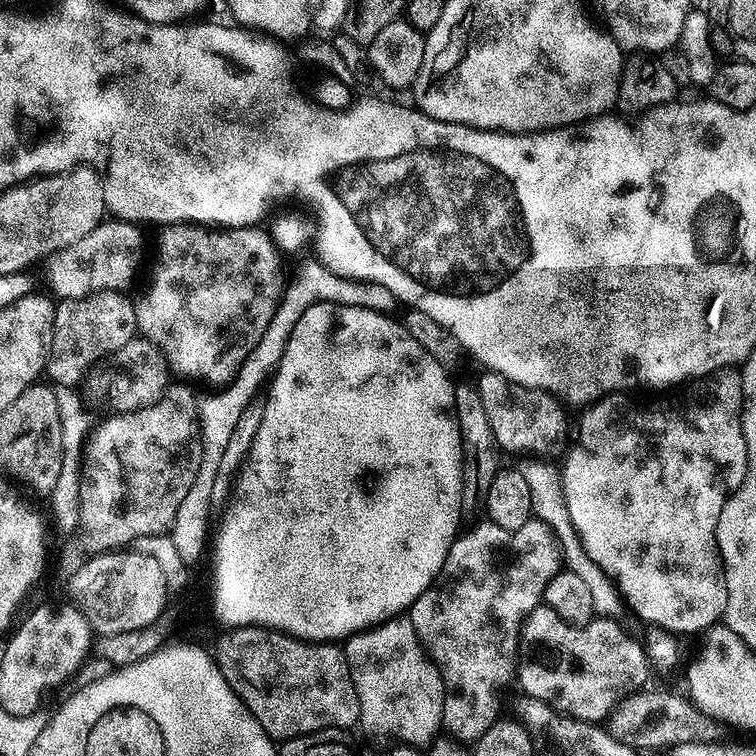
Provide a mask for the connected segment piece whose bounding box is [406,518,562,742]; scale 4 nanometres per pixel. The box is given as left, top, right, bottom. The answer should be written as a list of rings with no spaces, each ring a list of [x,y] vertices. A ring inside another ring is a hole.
[[[530,519],[526,522],[526,526],[520,527],[518,530],[511,532],[510,530],[502,530],[502,526],[491,522],[483,522],[484,524],[476,524],[472,529],[461,531],[456,537],[456,541],[450,546],[450,550],[446,554],[446,562],[442,566],[440,575],[435,584],[431,584],[422,595],[415,600],[412,607],[408,609],[406,616],[411,620],[414,630],[418,634],[420,643],[424,645],[425,652],[431,656],[432,661],[436,663],[440,669],[440,677],[444,683],[444,723],[443,727],[448,728],[447,735],[455,738],[460,742],[475,742],[482,738],[482,734],[486,734],[486,730],[490,730],[490,726],[494,726],[496,720],[501,719],[500,712],[500,691],[507,686],[508,683],[515,681],[518,676],[518,653],[520,651],[520,628],[524,624],[524,620],[534,609],[541,607],[544,599],[544,591],[550,582],[550,578],[554,573],[561,571],[562,561],[561,553],[558,551],[557,545],[554,543],[554,537],[548,527],[538,519]]]

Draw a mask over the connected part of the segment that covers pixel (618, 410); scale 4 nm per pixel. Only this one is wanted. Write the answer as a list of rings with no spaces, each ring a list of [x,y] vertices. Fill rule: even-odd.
[[[735,367],[719,368],[716,372],[711,372],[705,376],[697,376],[679,386],[669,386],[663,390],[644,390],[639,394],[633,394],[631,391],[612,392],[608,396],[601,396],[595,404],[587,405],[583,409],[584,417],[580,420],[580,433],[576,436],[576,445],[572,449],[567,449],[568,457],[562,463],[562,471],[560,473],[560,481],[562,482],[562,490],[564,491],[564,513],[568,515],[568,520],[572,524],[572,531],[576,533],[576,538],[582,552],[585,552],[602,571],[608,576],[616,576],[616,584],[614,588],[626,603],[632,607],[632,612],[640,620],[645,620],[645,625],[661,628],[664,631],[671,632],[676,638],[682,636],[692,636],[695,632],[704,634],[712,625],[719,625],[724,615],[724,577],[722,575],[722,565],[719,555],[716,551],[716,531],[718,530],[718,514],[722,514],[722,506],[726,506],[726,502],[734,493],[742,486],[742,482],[746,478],[746,470],[748,469],[748,455],[746,454],[746,438],[742,430],[742,422],[740,414],[744,407],[744,391],[742,390],[742,382],[740,381],[740,373]]]

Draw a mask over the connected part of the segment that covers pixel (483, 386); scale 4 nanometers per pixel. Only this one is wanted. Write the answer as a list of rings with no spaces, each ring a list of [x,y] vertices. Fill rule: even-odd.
[[[484,370],[481,373],[478,387],[482,394],[482,407],[486,410],[492,437],[501,453],[533,452],[536,456],[544,456],[555,448],[565,447],[568,416],[559,396],[552,396],[540,388],[527,388],[518,382],[510,382],[497,372]]]

